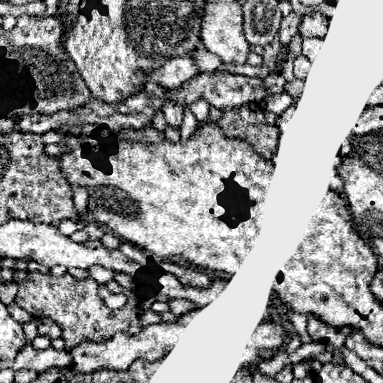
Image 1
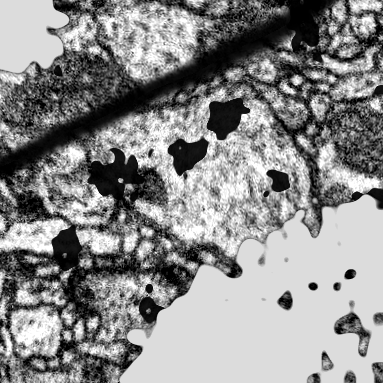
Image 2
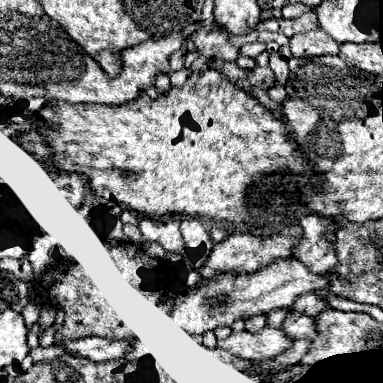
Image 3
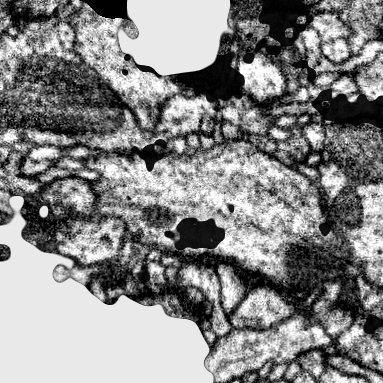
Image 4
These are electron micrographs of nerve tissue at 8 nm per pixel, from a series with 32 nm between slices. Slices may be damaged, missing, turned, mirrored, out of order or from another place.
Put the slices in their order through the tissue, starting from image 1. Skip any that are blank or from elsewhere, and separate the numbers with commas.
1, 2, 4, 3

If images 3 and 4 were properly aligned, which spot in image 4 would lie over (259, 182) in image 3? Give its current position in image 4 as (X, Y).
(294, 239)

